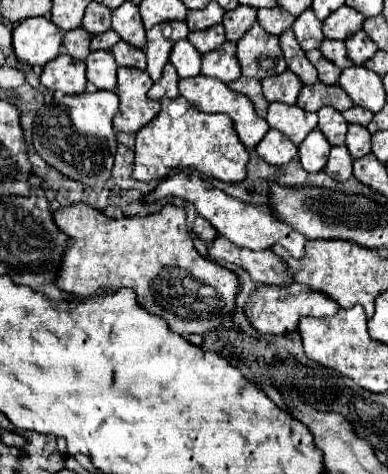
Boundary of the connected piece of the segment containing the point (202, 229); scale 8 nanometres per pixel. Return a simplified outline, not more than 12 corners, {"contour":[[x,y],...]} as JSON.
{"contour":[[200,216],[194,222],[194,234],[202,242],[210,242],[218,232]]}

